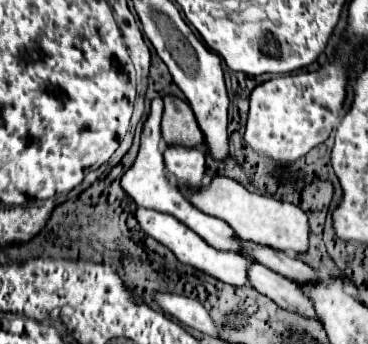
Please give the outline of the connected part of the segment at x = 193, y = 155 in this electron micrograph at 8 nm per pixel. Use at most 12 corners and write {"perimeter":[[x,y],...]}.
{"perimeter":[[167,146],[165,168],[181,190],[199,190],[205,156]]}

